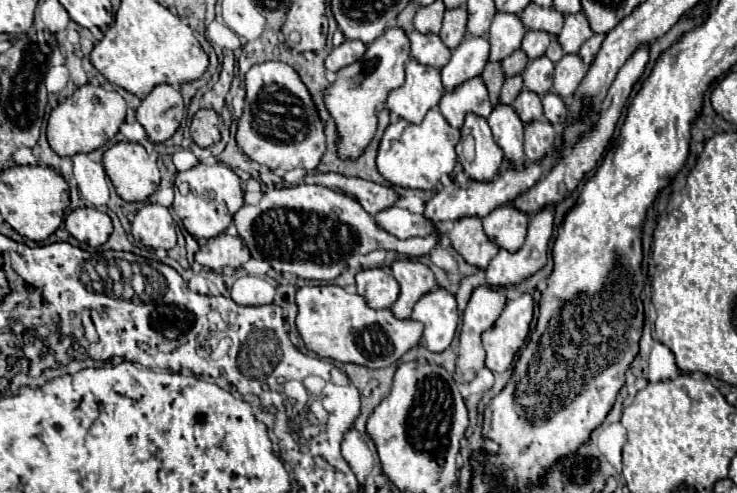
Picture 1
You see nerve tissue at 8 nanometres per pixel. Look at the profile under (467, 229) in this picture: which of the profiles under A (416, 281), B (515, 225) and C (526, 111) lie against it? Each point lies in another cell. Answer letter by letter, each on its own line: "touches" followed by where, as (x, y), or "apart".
A: apart
B: touches (487, 234)
C: apart

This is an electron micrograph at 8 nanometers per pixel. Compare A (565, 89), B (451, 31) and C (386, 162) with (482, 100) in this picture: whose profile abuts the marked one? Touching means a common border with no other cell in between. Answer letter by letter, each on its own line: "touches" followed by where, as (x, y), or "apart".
A: apart
B: apart
C: touches (447, 120)

